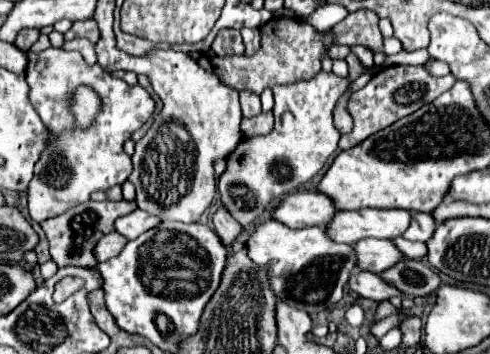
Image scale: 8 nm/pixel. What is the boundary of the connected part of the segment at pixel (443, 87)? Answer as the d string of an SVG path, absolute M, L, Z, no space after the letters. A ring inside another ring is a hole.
M420 64L420 66L386 66L386 68L378 70L370 78L370 82L364 88L360 88L358 92L354 92L348 100L348 112L354 120L354 128L350 134L344 134L340 138L340 148L348 150L348 148L364 142L364 138L376 134L378 130L388 128L388 124L394 124L396 120L416 112L424 104L430 104L442 92L452 88L454 82L456 82L456 78L452 74L442 76L442 78L432 76L424 64Z

